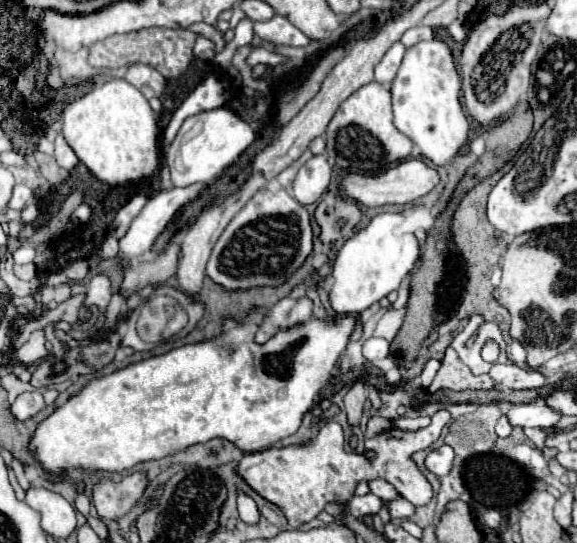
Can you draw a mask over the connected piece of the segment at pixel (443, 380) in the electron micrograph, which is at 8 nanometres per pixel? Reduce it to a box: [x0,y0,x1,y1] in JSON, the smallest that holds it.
[429,348,493,394]

